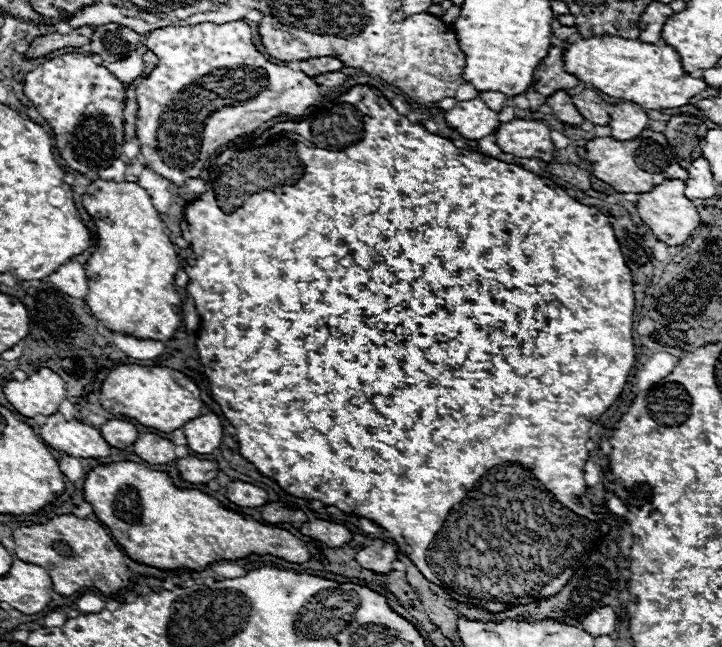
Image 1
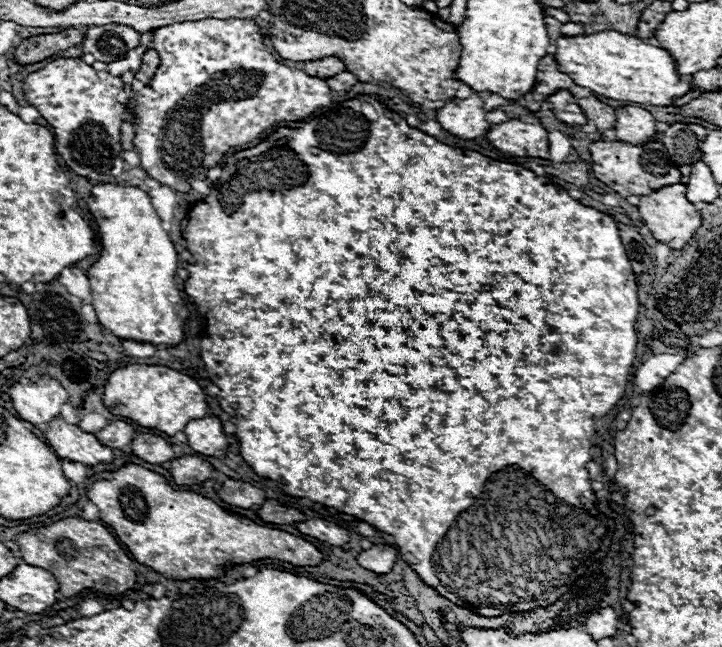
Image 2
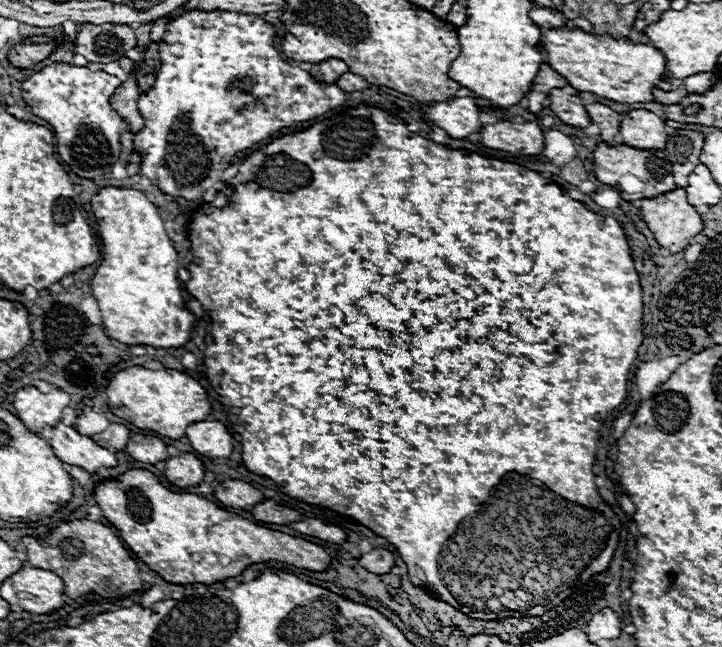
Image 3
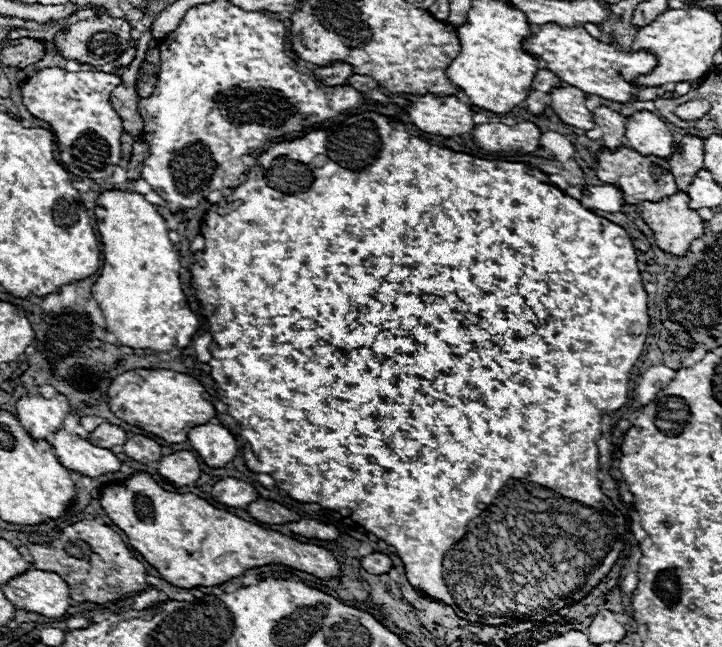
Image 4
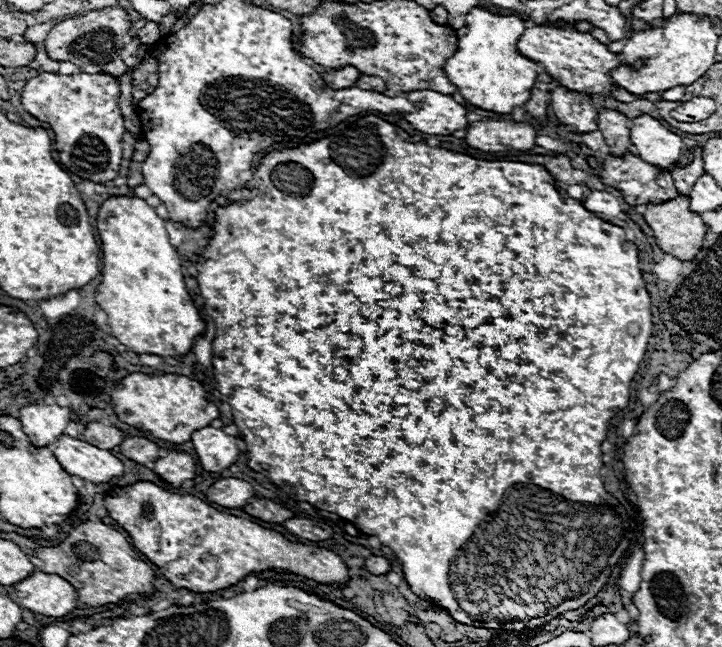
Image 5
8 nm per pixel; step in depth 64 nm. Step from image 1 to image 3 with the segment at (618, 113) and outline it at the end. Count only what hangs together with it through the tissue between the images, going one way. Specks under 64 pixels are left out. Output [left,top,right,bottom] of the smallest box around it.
[620,110,668,150]

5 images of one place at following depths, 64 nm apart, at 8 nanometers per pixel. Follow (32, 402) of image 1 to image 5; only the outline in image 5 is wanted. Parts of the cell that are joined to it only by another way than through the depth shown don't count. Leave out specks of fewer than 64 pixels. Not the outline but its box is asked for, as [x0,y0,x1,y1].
[20,404,70,446]

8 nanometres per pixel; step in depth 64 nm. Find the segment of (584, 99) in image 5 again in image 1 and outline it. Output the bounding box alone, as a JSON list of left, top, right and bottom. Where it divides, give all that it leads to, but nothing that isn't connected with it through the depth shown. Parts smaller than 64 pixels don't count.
[546,92,584,126]

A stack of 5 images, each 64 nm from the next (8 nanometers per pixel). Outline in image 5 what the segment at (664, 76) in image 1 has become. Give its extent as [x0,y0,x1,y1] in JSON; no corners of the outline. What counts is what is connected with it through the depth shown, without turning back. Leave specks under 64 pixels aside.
[516,26,620,94]

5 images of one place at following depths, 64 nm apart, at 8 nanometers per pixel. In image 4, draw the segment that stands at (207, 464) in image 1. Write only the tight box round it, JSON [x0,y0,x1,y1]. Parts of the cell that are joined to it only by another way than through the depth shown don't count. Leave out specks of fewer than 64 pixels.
[158,452,200,486]

